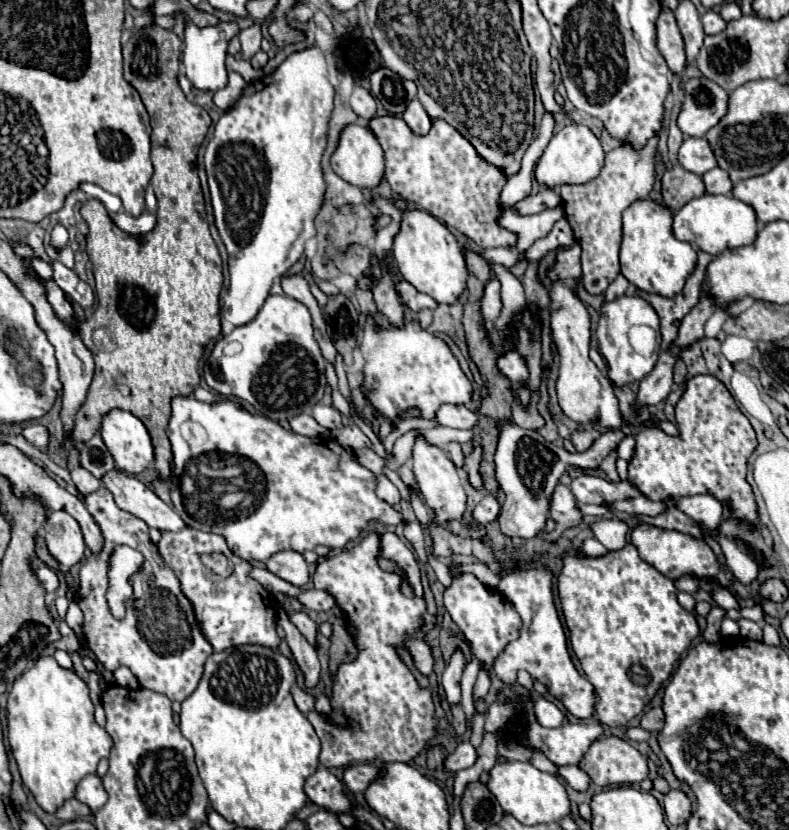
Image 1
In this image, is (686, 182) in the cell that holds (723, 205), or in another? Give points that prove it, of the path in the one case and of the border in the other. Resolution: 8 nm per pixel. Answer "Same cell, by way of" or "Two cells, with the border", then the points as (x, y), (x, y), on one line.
Two cells, with the border (675, 213), (678, 212), (680, 208), (683, 208), (688, 202), (690, 202), (690, 200), (699, 198), (700, 196), (703, 196), (707, 193)

